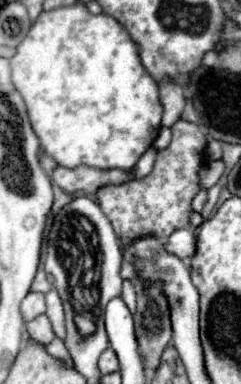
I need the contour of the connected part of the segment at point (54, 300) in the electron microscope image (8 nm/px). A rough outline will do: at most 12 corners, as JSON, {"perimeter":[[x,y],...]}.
{"perimeter":[[56,290],[46,294],[46,316],[64,338],[64,310]]}

